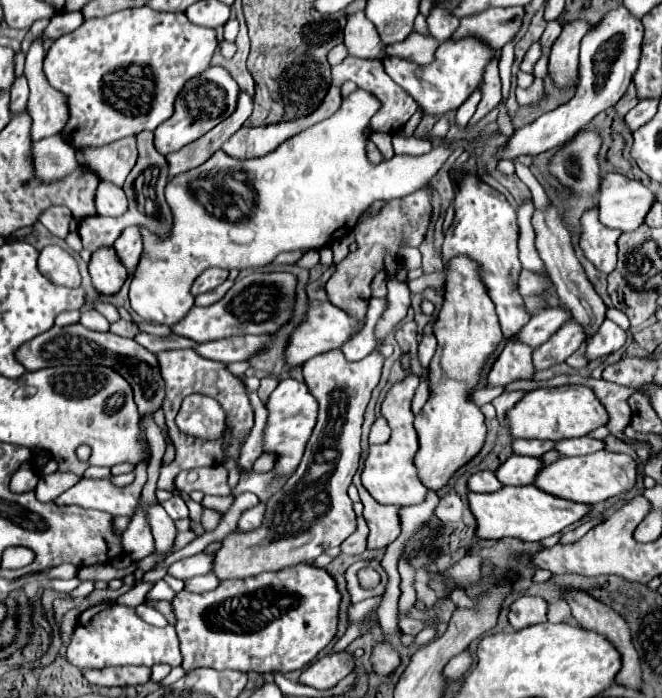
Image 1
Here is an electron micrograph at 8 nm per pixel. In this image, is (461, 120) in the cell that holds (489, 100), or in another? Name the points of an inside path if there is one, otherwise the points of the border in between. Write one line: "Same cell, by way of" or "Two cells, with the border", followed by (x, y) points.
Two cells, with the border (470, 124), (475, 111), (477, 111), (477, 105), (479, 105), (479, 101), (483, 97), (481, 91), (479, 91), (480, 87)

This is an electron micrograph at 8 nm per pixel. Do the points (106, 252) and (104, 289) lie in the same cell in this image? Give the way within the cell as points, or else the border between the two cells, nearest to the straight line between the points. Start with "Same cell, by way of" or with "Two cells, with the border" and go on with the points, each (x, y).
Same cell, by way of (103, 274)

